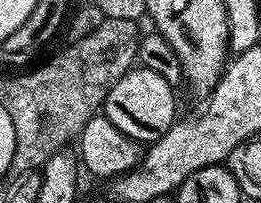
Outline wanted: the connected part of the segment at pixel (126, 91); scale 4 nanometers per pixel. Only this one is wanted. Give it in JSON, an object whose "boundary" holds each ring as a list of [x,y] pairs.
{"boundary":[[[132,68],[107,92],[103,103],[103,114],[127,136],[136,142],[152,144],[158,142],[175,125],[177,102],[173,99],[174,87],[163,80],[163,76],[144,68]]]}

